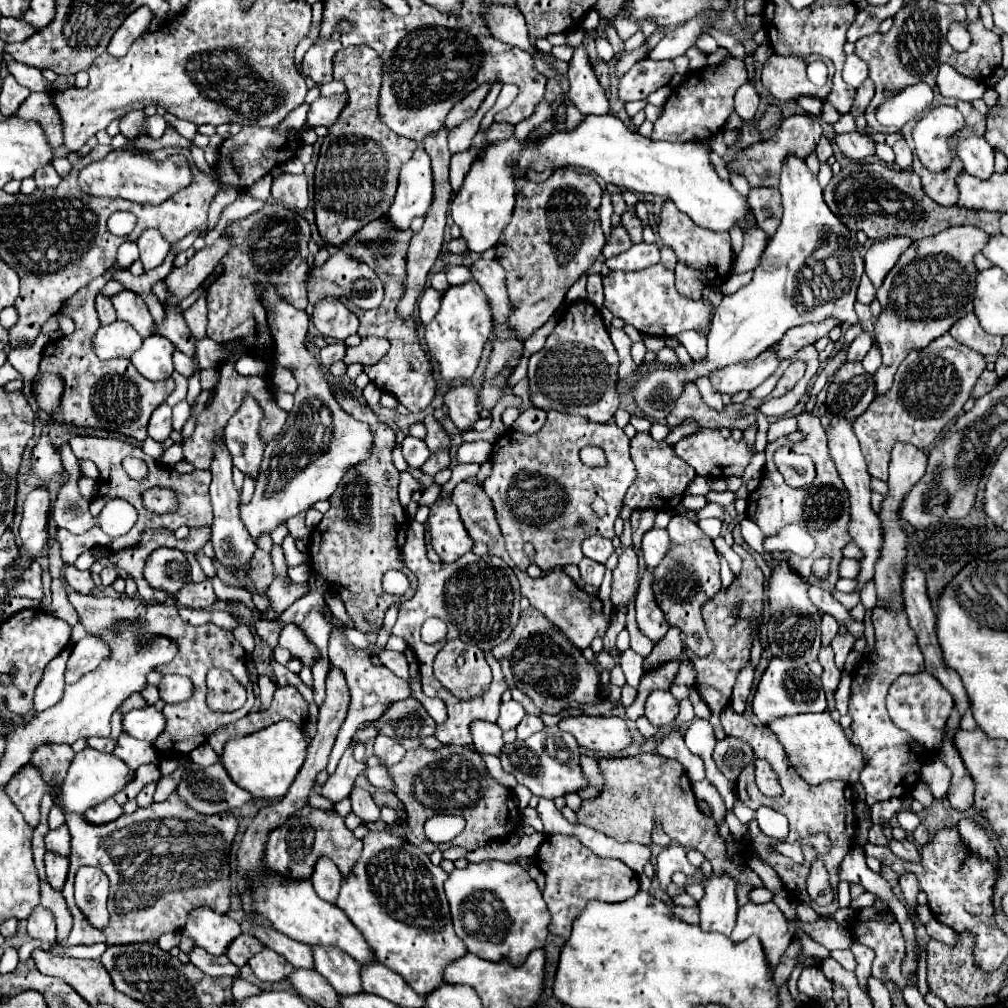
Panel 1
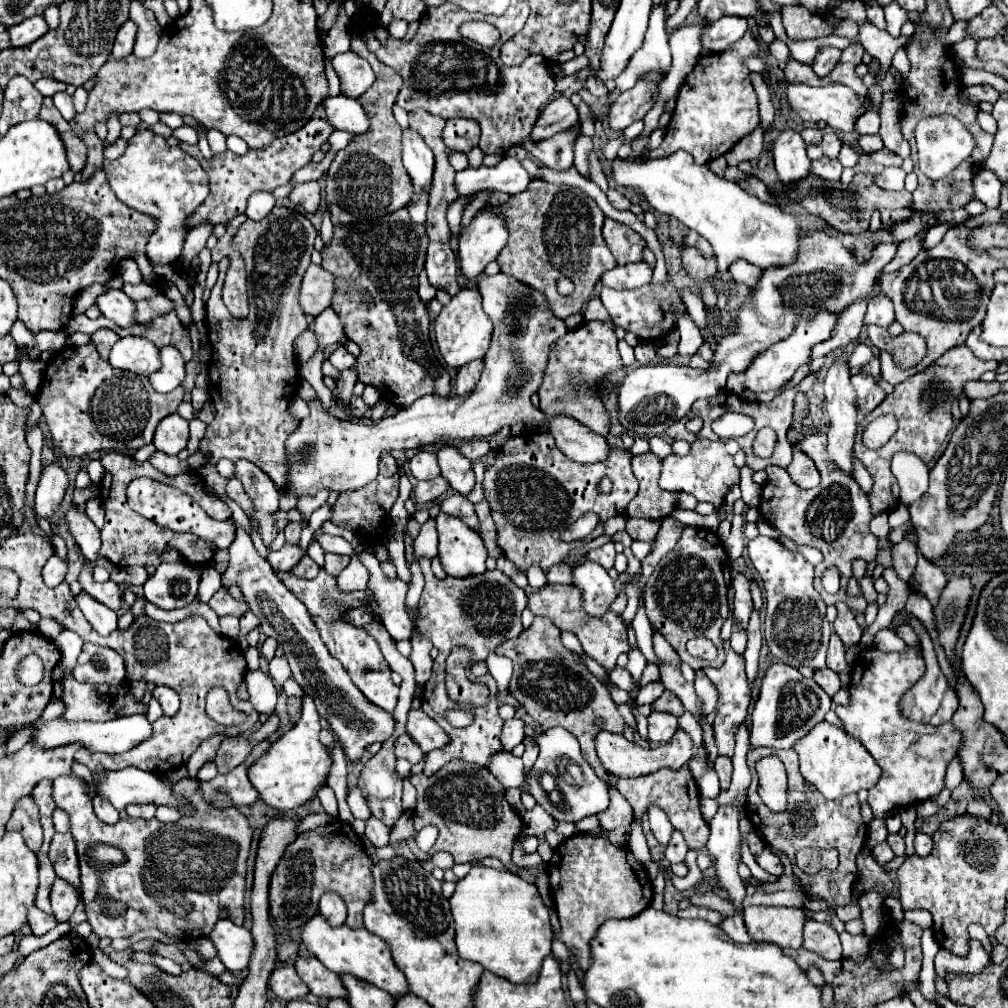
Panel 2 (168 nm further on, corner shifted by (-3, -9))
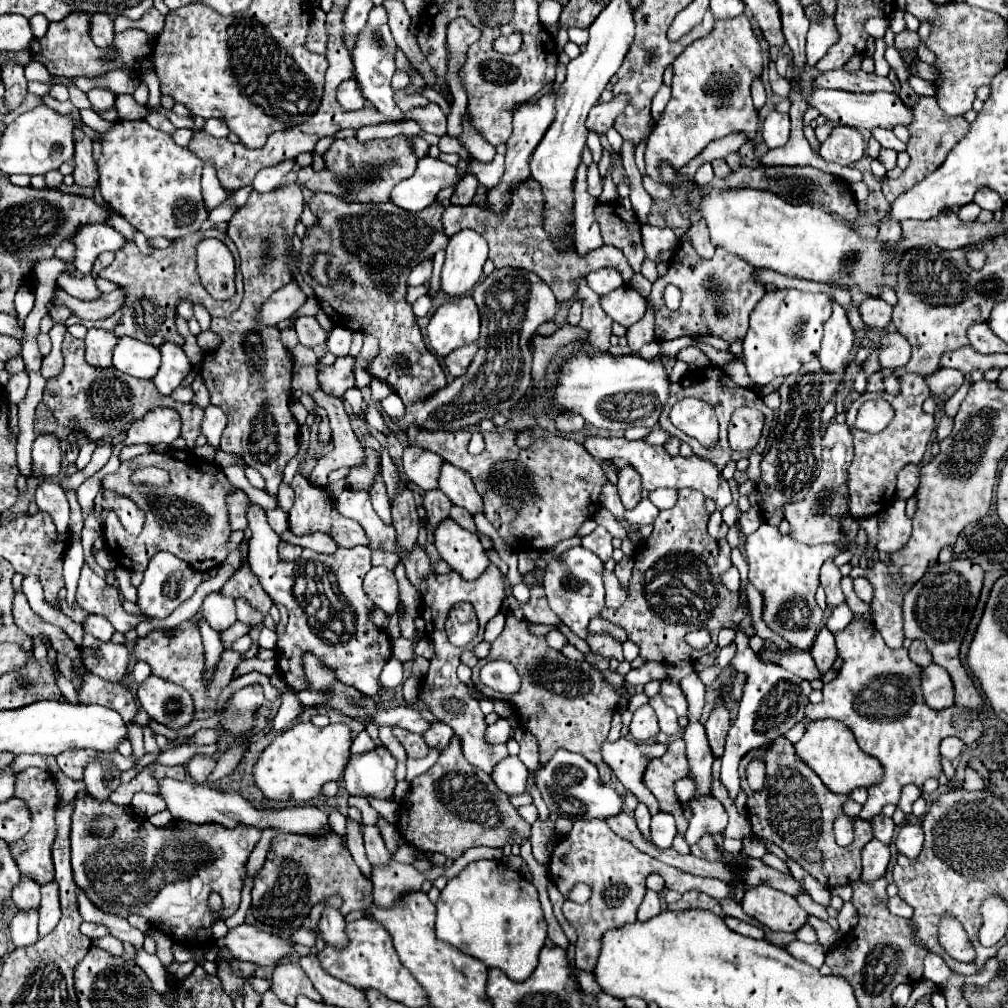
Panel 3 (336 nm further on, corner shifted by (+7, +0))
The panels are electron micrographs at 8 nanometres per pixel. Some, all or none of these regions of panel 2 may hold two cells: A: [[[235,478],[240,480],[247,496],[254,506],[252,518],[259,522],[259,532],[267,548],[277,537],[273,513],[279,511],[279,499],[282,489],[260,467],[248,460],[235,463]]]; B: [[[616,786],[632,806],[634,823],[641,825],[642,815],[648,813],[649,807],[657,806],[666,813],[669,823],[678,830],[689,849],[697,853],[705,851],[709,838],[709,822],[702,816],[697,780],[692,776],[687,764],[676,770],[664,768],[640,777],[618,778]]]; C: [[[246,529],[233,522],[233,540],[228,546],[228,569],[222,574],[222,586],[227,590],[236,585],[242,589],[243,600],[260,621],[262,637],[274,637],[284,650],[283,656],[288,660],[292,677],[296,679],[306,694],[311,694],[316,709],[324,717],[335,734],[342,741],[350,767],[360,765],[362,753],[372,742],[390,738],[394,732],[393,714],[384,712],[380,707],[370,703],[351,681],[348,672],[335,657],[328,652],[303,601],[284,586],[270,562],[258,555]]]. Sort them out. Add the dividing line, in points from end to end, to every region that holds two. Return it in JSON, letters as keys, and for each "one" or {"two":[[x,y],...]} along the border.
{"A":"one","B":"one","C":"one"}

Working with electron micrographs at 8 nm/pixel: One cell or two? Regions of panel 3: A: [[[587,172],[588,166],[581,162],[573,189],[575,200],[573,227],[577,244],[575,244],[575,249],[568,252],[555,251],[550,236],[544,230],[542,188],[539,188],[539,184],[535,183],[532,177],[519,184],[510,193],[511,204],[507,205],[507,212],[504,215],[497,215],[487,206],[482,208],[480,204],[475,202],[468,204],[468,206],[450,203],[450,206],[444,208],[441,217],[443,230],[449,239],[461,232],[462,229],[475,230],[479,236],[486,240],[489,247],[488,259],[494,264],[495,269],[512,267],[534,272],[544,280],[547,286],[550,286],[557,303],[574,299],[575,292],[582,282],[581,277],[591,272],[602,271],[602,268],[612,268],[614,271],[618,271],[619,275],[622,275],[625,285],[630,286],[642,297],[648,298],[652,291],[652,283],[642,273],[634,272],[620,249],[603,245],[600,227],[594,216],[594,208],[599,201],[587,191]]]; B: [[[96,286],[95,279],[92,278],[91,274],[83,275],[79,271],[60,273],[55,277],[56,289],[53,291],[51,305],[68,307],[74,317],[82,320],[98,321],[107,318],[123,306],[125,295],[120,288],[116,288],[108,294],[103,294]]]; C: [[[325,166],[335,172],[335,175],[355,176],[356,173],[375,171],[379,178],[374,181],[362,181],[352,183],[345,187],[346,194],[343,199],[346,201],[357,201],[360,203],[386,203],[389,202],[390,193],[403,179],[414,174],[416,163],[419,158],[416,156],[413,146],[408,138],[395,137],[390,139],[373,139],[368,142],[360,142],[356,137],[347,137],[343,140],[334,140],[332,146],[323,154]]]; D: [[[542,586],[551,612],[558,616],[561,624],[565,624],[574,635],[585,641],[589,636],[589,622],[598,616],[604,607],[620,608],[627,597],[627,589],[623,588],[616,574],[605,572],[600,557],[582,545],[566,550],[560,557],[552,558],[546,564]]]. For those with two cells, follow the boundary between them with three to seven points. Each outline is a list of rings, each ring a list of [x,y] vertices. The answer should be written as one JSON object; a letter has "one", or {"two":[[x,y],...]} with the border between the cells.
{"A":{"two":[[602,245],[582,256],[575,251],[575,248]]},"B":{"two":[[56,288],[83,300],[93,299],[101,294]]},"C":"one","D":{"two":[[605,572],[602,575],[605,606]]}}

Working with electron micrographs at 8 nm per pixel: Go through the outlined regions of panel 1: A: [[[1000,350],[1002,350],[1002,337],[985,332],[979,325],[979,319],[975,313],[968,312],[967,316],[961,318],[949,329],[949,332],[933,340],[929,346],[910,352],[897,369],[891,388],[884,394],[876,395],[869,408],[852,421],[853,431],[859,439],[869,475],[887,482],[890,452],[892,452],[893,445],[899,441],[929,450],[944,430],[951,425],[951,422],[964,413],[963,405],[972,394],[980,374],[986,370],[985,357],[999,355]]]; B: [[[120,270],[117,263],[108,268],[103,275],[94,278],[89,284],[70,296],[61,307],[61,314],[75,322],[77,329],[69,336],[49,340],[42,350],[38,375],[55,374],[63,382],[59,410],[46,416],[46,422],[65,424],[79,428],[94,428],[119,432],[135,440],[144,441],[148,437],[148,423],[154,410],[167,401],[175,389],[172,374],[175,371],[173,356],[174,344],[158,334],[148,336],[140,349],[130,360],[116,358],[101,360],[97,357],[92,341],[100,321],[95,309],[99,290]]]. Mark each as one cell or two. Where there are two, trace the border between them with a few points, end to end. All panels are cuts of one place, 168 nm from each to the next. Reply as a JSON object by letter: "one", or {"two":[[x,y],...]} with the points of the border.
{"A":{"two":[[948,333],[966,345],[984,357]]},"B":{"two":[[130,360],[132,365],[144,377],[152,380],[171,377]]}}

